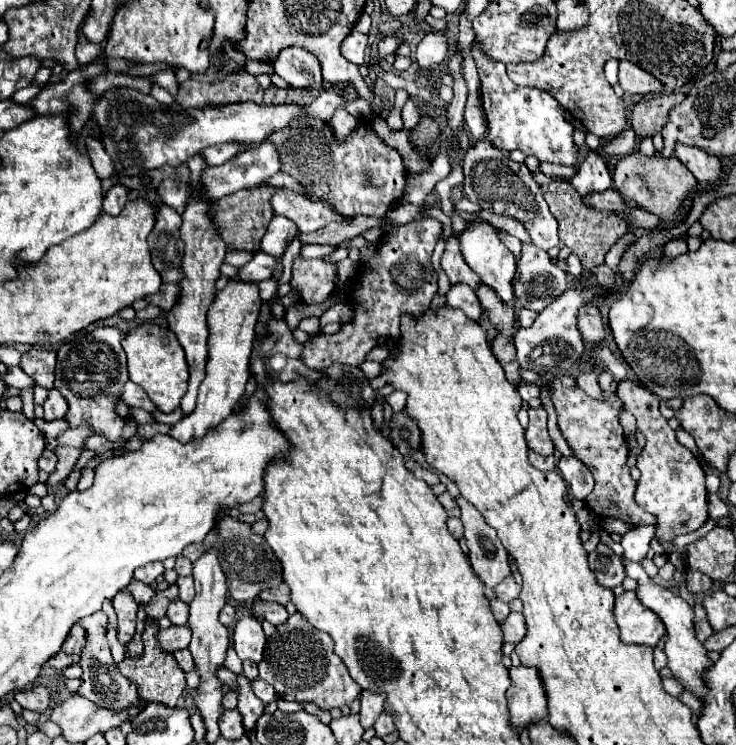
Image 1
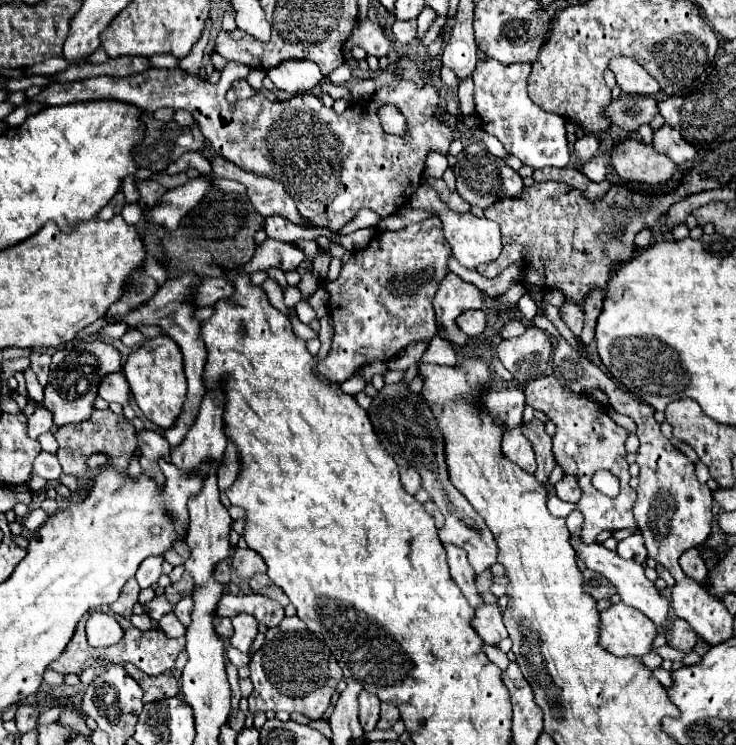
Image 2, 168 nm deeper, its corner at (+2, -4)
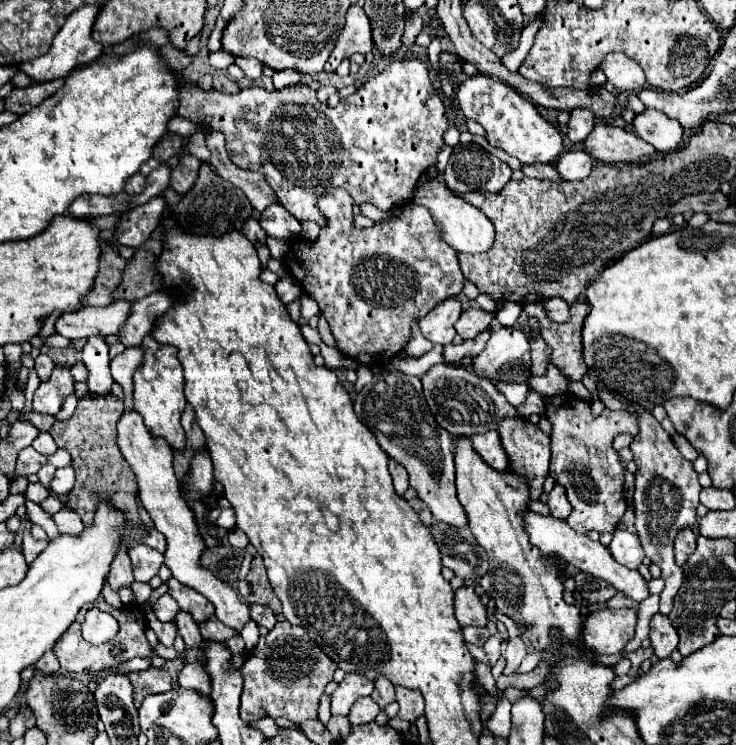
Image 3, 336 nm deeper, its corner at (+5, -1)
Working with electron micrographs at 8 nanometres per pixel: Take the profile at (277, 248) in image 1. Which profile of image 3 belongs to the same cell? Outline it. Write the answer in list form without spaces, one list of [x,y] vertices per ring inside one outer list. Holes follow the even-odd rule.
[[[281,204],[267,206],[267,210],[261,212],[259,224],[267,232],[267,236],[271,236],[271,238],[289,240],[289,238],[299,236],[299,232],[301,232],[299,220],[295,220]]]

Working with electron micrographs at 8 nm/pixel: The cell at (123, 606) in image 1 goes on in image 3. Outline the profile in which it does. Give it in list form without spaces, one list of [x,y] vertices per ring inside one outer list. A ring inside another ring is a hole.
[[[119,546],[119,554],[115,554],[115,562],[111,564],[109,584],[117,592],[121,586],[131,586],[131,582],[133,582],[131,562],[129,562],[127,550],[123,550],[123,546]]]

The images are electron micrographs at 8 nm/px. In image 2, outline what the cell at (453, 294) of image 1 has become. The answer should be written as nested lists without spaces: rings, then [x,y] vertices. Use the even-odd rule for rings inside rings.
[[[468,309],[466,313],[462,313],[462,317],[458,317],[458,329],[462,329],[470,337],[480,335],[484,327],[486,327],[486,315],[480,309],[478,311]]]

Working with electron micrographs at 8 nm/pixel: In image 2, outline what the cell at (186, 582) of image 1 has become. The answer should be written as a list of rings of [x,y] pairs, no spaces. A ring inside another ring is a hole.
[[[186,595],[186,597],[182,597],[178,603],[176,603],[176,607],[174,607],[174,613],[176,613],[176,617],[184,623],[184,625],[188,625],[190,623],[190,613],[192,613],[192,597],[190,595]]]

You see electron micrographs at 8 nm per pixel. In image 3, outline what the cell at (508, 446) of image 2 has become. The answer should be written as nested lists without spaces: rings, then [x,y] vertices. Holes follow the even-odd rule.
[[[491,430],[487,434],[475,434],[475,436],[467,436],[471,440],[473,450],[495,470],[503,472],[507,468],[507,454],[501,446],[499,434],[497,430]]]

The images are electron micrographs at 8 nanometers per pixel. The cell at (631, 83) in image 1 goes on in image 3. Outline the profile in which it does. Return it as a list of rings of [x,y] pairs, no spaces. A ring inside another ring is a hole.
[[[621,52],[607,54],[603,58],[603,62],[599,64],[599,70],[603,70],[607,80],[619,92],[637,92],[637,90],[645,88],[645,84],[647,84],[641,66],[633,58],[625,56]]]

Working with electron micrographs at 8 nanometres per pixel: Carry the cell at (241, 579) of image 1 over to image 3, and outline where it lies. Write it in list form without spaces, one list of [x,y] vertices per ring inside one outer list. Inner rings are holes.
[[[151,528],[151,530],[147,532],[147,536],[143,538],[143,544],[151,546],[151,548],[155,548],[155,550],[159,550],[159,552],[165,550],[165,538],[163,538],[163,534],[157,532],[155,528]]]

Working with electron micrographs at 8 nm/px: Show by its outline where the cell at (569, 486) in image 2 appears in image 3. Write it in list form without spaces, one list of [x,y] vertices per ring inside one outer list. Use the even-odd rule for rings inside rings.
[[[555,484],[555,488],[549,492],[549,502],[547,502],[547,506],[549,506],[549,510],[551,510],[551,516],[555,516],[555,518],[565,520],[565,518],[571,514],[571,504],[567,502],[567,496],[565,496],[563,486]]]

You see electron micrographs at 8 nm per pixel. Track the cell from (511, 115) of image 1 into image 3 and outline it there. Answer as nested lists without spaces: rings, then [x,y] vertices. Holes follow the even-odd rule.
[[[477,74],[473,78],[467,78],[457,90],[457,106],[469,120],[479,122],[487,130],[487,140],[491,146],[503,148],[523,164],[551,164],[563,152],[559,130],[537,112],[533,102],[493,76]]]

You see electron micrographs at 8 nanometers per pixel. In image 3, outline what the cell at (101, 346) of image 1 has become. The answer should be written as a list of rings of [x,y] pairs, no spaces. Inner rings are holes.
[[[55,366],[53,374],[49,380],[39,382],[35,394],[33,394],[33,404],[31,412],[41,412],[41,414],[57,414],[61,410],[61,404],[65,396],[73,394],[73,378],[69,368],[65,366]]]

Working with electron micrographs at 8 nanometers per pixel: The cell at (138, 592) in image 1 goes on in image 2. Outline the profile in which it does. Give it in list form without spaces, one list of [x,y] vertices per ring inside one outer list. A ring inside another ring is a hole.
[[[160,595],[160,597],[154,597],[150,603],[146,603],[146,607],[144,607],[144,611],[152,617],[152,619],[160,619],[164,613],[168,613],[168,611],[172,611],[174,607],[166,601],[166,597],[164,595]]]

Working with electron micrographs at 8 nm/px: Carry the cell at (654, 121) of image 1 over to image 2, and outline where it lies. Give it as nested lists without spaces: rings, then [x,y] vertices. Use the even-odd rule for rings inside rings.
[[[622,95],[608,107],[608,117],[626,133],[636,133],[640,125],[650,123],[658,115],[658,101],[648,95]]]

